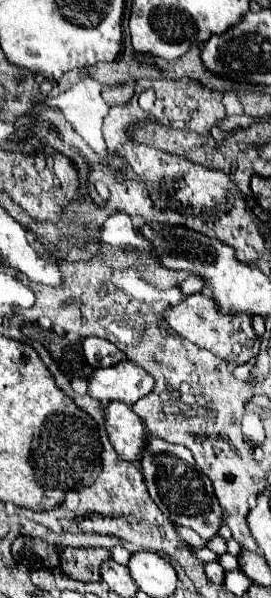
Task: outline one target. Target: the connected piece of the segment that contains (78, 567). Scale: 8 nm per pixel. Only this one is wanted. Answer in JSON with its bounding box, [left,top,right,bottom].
[60,547,110,581]

